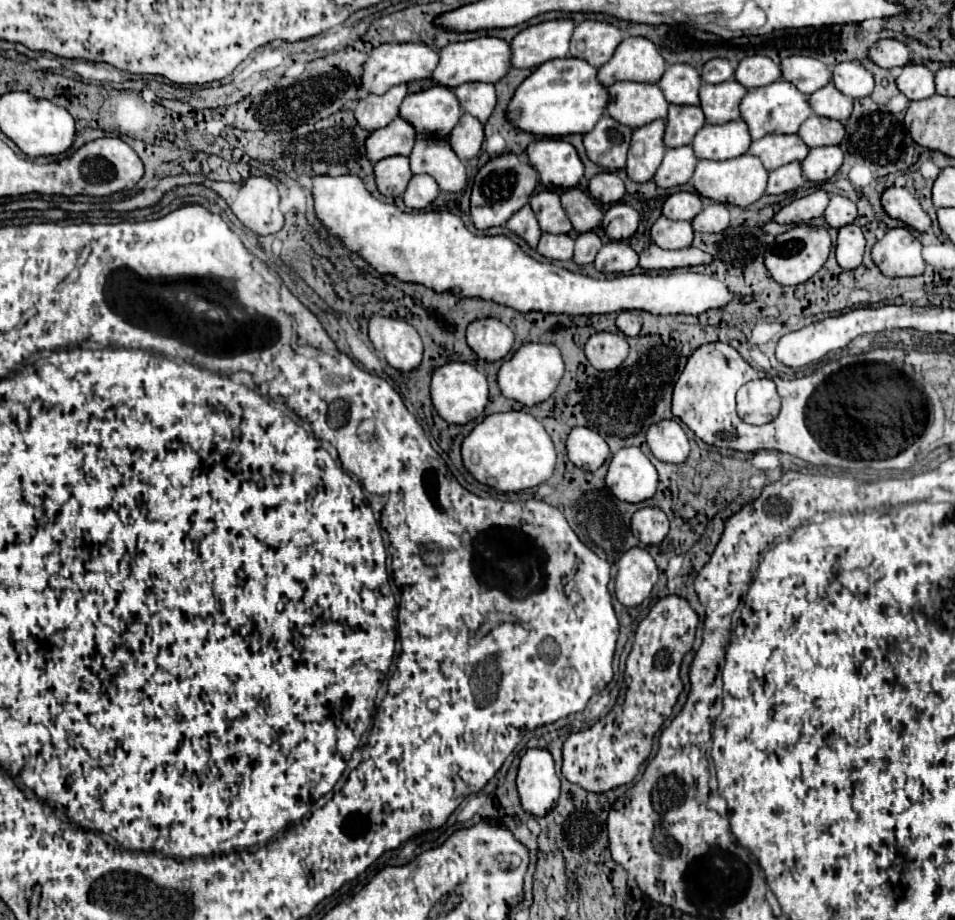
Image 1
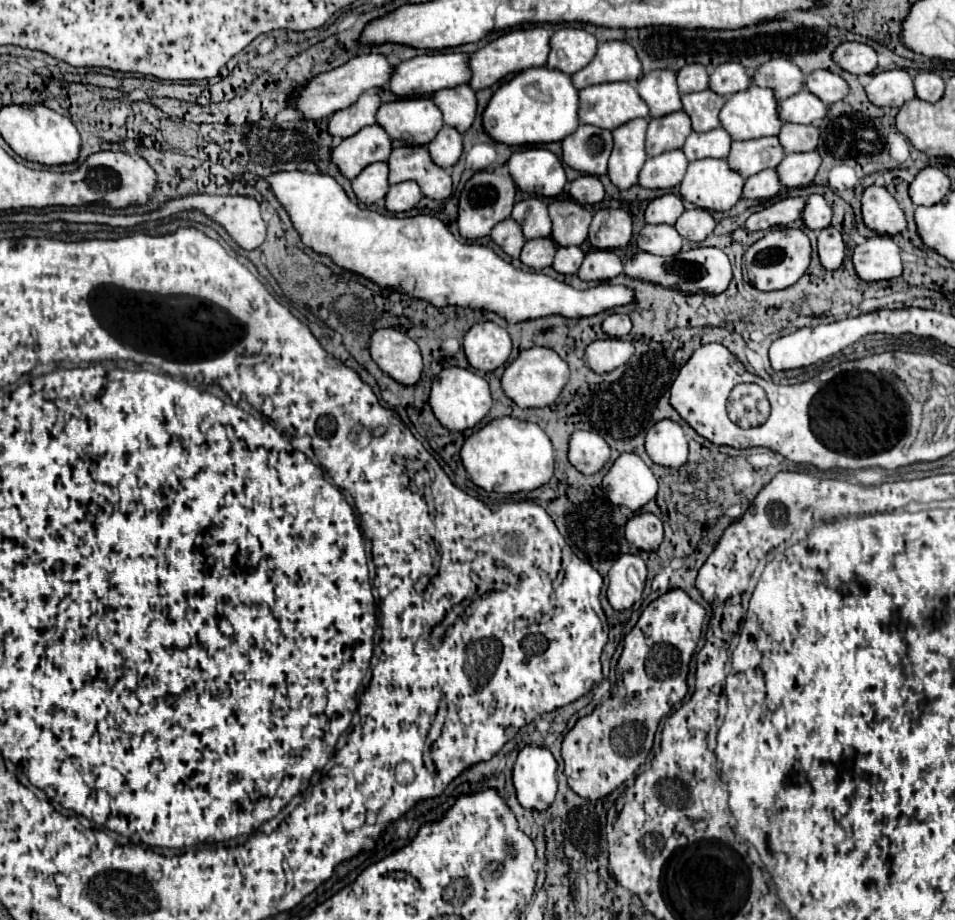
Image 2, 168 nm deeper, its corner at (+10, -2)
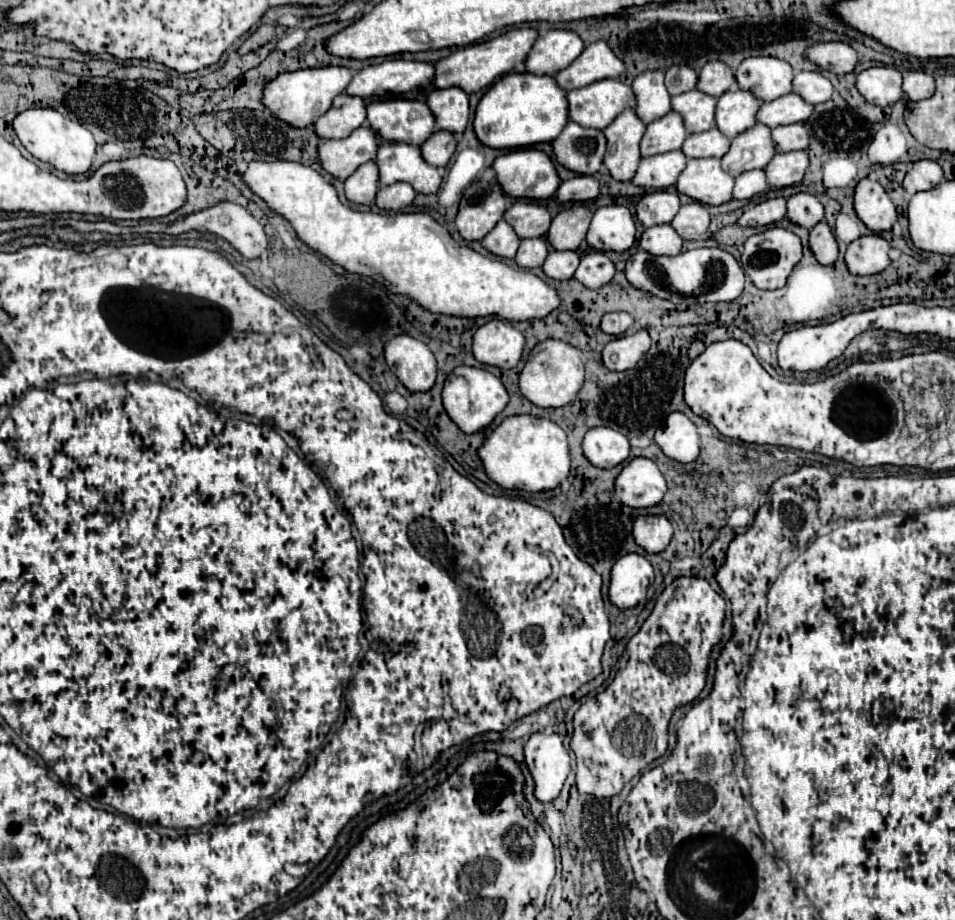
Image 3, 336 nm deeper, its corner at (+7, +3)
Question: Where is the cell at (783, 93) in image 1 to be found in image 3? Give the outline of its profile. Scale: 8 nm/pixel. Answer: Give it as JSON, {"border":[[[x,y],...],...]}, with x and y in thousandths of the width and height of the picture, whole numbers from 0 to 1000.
{"border":[[[763,98],[763,102],[753,104],[751,120],[749,120],[749,133],[751,139],[763,148],[770,150],[772,146],[784,141],[793,133],[793,122],[797,120],[799,109],[791,104],[784,98]]]}

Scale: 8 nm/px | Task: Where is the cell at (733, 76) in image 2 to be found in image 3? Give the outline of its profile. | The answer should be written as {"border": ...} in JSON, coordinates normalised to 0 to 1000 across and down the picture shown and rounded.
{"border":[[[740,67],[732,78],[730,96],[738,98],[742,104],[755,104],[772,91],[768,76],[759,67]]]}

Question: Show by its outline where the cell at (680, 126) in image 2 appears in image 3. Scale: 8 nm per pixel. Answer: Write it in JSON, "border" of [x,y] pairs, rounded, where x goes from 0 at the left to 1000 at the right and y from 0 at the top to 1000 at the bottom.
{"border":[[[703,120],[694,128],[682,133],[677,137],[677,143],[671,152],[671,167],[673,170],[686,170],[692,165],[703,165],[713,161],[713,157],[719,150],[717,130],[713,124]]]}

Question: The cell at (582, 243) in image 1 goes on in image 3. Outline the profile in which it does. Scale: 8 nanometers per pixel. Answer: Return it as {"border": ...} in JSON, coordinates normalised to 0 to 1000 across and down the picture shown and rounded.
{"border":[[[577,272],[569,287],[569,296],[581,304],[594,304],[602,298],[604,289],[606,289],[606,276],[602,272],[592,272],[592,274]]]}

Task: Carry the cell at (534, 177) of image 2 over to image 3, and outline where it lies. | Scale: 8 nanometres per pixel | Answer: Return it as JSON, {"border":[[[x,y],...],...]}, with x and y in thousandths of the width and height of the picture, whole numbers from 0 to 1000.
{"border":[[[550,161],[550,163],[535,163],[531,167],[525,167],[518,176],[516,183],[520,187],[520,196],[525,202],[529,202],[529,211],[535,215],[558,215],[558,217],[571,217],[581,213],[587,193],[583,189],[581,176],[566,163]]]}

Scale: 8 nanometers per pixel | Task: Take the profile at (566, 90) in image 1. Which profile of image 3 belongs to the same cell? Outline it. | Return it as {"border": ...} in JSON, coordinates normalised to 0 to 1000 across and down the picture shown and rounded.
{"border":[[[537,78],[520,87],[497,120],[497,146],[514,161],[550,161],[562,154],[579,154],[596,133],[594,98],[579,83]]]}

